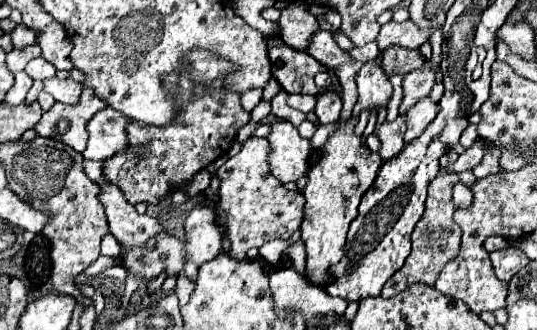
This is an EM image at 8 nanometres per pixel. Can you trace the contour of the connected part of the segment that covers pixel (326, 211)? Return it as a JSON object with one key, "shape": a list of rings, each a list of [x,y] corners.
{"shape":[[[350,118],[346,122],[340,120],[338,128],[330,134],[326,144],[322,146],[322,158],[306,172],[308,182],[302,192],[306,198],[306,216],[300,226],[300,232],[308,254],[308,280],[310,284],[316,286],[324,286],[332,282],[328,268],[334,262],[340,262],[342,248],[346,242],[346,232],[350,222],[358,214],[360,198],[372,186],[376,172],[382,164],[380,156],[362,142],[362,136],[354,134],[356,124],[358,118]]]}

